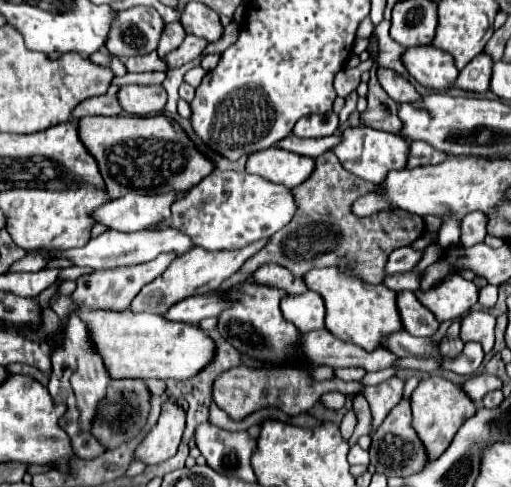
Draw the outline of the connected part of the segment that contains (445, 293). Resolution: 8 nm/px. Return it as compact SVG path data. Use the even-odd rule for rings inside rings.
M453 274L445 278L445 282L433 286L433 290L417 292L417 298L437 316L439 322L457 320L475 306L477 286L463 276Z

